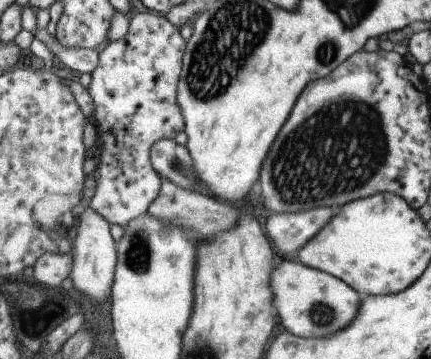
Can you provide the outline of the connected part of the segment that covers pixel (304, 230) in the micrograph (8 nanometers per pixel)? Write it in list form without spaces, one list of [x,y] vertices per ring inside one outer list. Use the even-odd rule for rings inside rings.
[[[320,207],[305,212],[270,215],[261,222],[266,237],[276,245],[278,251],[292,253],[302,247],[332,217],[330,207]]]

